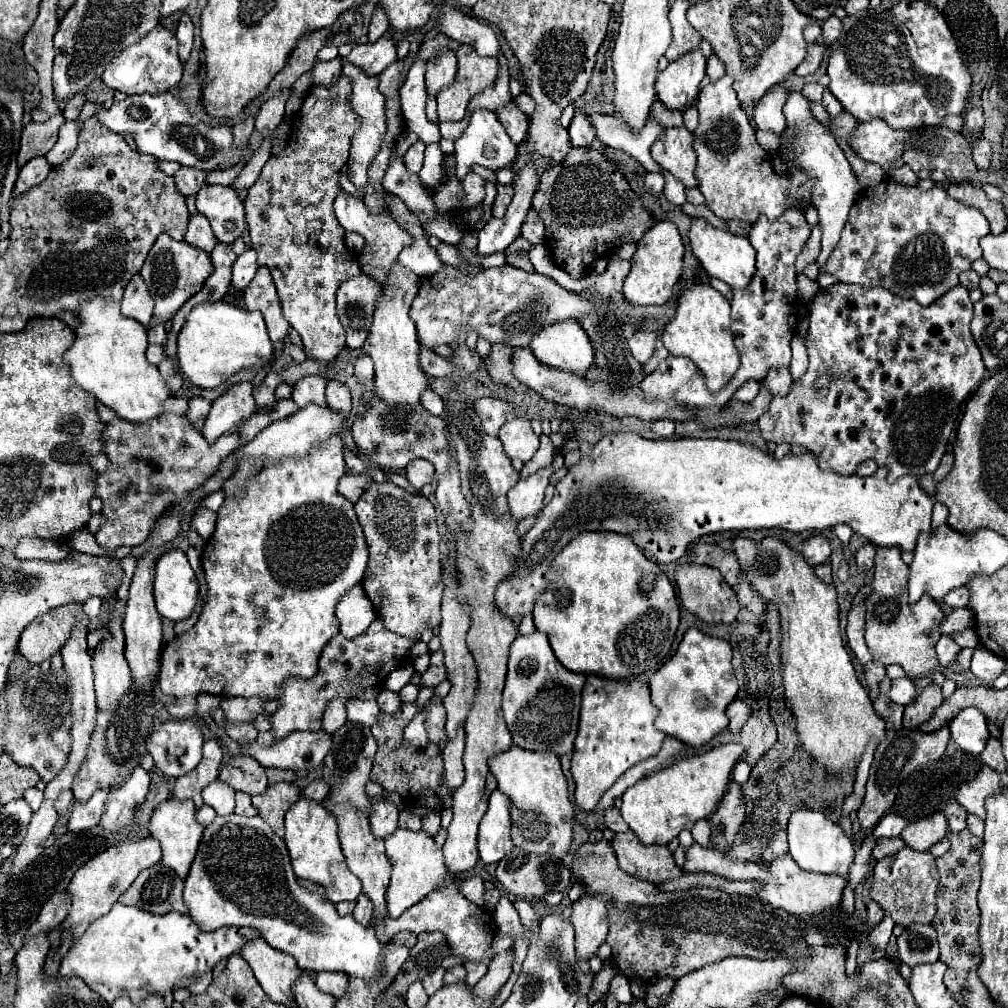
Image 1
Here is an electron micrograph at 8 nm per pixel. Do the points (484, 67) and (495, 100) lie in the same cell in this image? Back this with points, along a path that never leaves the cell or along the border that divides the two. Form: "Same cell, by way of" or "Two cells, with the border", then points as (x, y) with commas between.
Two cells, with the border (470, 103), (473, 97), (481, 94), (498, 79), (499, 62), (497, 57)

